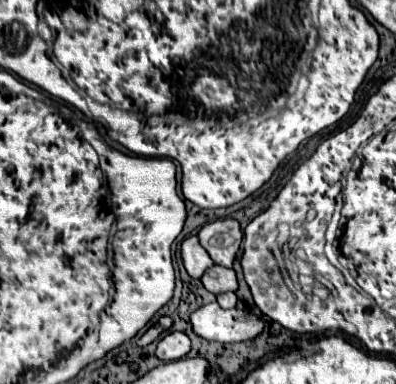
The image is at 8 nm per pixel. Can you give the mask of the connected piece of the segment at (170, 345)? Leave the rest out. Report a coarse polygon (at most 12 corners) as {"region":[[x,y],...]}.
{"region":[[169,331],[157,343],[155,355],[163,361],[185,357],[189,337]]}

